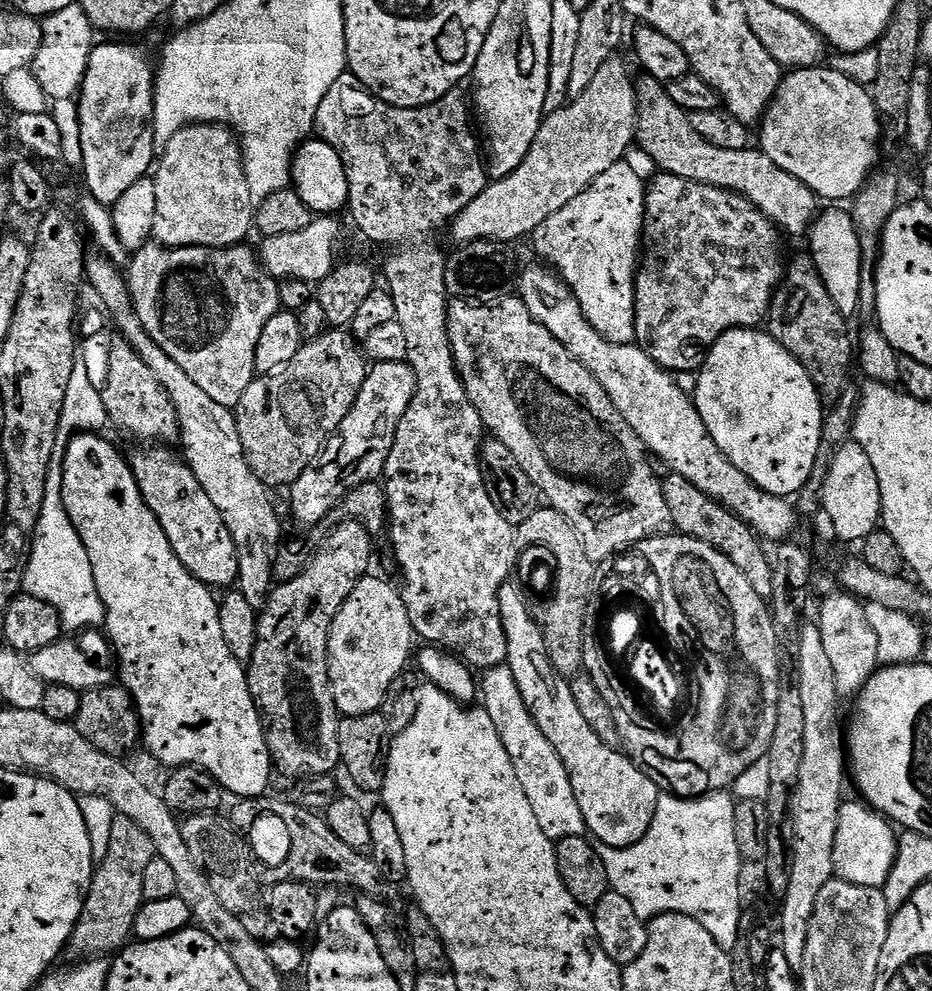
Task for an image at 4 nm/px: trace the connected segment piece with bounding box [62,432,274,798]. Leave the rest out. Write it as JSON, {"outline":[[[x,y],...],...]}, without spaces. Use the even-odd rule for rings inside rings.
{"outline":[[[81,432],[80,435],[72,437],[68,441],[68,447],[64,449],[64,473],[62,474],[62,494],[64,495],[64,505],[66,506],[66,514],[70,514],[70,522],[74,526],[74,530],[78,530],[78,538],[82,538],[82,546],[86,546],[86,554],[90,554],[90,566],[94,570],[94,582],[98,586],[98,594],[102,598],[102,606],[104,607],[104,622],[103,627],[106,629],[106,635],[108,640],[111,641],[111,647],[118,650],[118,664],[120,660],[120,672],[118,668],[118,676],[122,681],[123,687],[128,689],[128,693],[132,695],[132,701],[136,704],[136,713],[140,715],[140,727],[142,729],[142,744],[143,747],[148,747],[148,752],[157,760],[160,764],[169,764],[169,769],[175,770],[177,768],[183,768],[185,766],[191,766],[194,768],[201,768],[210,773],[218,783],[224,787],[225,793],[231,794],[232,792],[236,798],[260,798],[265,795],[264,792],[268,788],[268,783],[271,782],[272,776],[274,777],[274,765],[272,762],[272,755],[268,749],[268,738],[266,735],[266,729],[264,721],[260,715],[259,708],[256,707],[254,698],[250,694],[250,686],[248,685],[248,673],[245,665],[238,658],[234,658],[234,654],[230,650],[230,646],[226,646],[226,637],[222,634],[222,622],[220,621],[220,605],[217,597],[215,596],[213,589],[205,586],[200,580],[196,580],[193,576],[188,574],[186,566],[182,566],[180,559],[174,554],[174,550],[170,546],[170,542],[166,538],[166,534],[162,530],[162,526],[158,522],[158,518],[154,518],[154,514],[150,510],[150,506],[146,506],[146,502],[142,498],[142,494],[138,490],[138,482],[134,478],[132,473],[131,463],[123,456],[114,445],[108,440],[103,440],[103,435],[94,432]]]}

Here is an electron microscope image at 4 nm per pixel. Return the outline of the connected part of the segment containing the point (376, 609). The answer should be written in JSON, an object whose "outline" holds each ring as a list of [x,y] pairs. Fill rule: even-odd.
{"outline":[[[375,574],[365,576],[338,610],[328,639],[330,686],[341,717],[365,716],[383,709],[394,678],[404,675],[409,667],[412,640],[414,633],[403,595]]]}

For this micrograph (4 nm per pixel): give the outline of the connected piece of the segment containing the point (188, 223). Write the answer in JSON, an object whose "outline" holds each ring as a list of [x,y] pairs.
{"outline":[[[191,124],[189,128],[178,130],[174,138],[163,148],[162,155],[154,168],[154,191],[158,194],[158,210],[154,218],[153,237],[166,248],[228,248],[232,244],[245,243],[254,228],[254,201],[250,194],[250,186],[244,169],[244,153],[240,151],[240,142],[235,132],[225,128],[223,124]]]}

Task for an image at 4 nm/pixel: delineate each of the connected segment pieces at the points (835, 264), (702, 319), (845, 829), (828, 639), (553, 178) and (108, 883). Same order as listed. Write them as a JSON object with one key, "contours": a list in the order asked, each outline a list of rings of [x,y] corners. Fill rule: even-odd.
{"contours":[[[[832,206],[829,212],[821,211],[813,220],[806,241],[812,249],[810,255],[822,282],[826,282],[826,290],[830,298],[834,298],[834,306],[845,318],[855,317],[860,311],[860,275],[862,274],[862,250],[856,227],[852,221],[851,211],[840,206]]],[[[661,171],[646,184],[644,193],[644,229],[642,240],[648,244],[648,253],[643,253],[642,263],[636,274],[636,340],[641,348],[654,358],[662,367],[673,374],[680,372],[692,372],[703,368],[704,360],[708,357],[708,349],[716,345],[716,340],[723,332],[729,332],[732,328],[756,328],[763,325],[768,318],[768,308],[772,305],[772,294],[780,287],[786,271],[786,256],[780,253],[781,229],[766,218],[766,214],[760,208],[756,208],[744,196],[737,192],[731,192],[718,186],[699,184],[686,178],[678,178],[674,174]]],[[[844,802],[840,805],[838,832],[834,838],[834,866],[832,870],[839,879],[851,884],[883,889],[896,861],[898,832],[887,816],[881,816],[876,809],[868,807],[867,803],[859,803]]],[[[844,590],[837,591],[821,602],[818,627],[822,642],[826,645],[830,666],[834,666],[836,688],[840,693],[848,694],[863,688],[867,680],[876,675],[881,658],[878,654],[878,634],[874,634],[866,618],[864,604]]],[[[613,58],[605,62],[602,70],[598,70],[594,82],[590,82],[588,89],[582,95],[569,99],[563,108],[557,112],[549,112],[545,115],[540,124],[538,134],[534,138],[534,146],[530,146],[530,154],[510,174],[501,180],[492,180],[488,187],[456,215],[451,221],[450,233],[457,241],[457,245],[472,244],[475,240],[494,240],[497,242],[509,242],[508,240],[520,240],[531,237],[550,214],[558,214],[566,202],[578,198],[588,189],[592,183],[610,166],[614,166],[620,160],[625,159],[629,154],[628,147],[634,144],[636,135],[636,117],[638,115],[638,88],[628,77],[628,68],[620,61],[620,58]]],[[[117,815],[106,858],[95,865],[92,885],[88,888],[82,914],[68,940],[68,948],[76,958],[104,958],[109,955],[107,952],[119,953],[129,943],[134,922],[140,908],[146,903],[142,894],[142,873],[156,856],[156,847],[154,842],[150,842],[150,834],[130,818]]]]}

